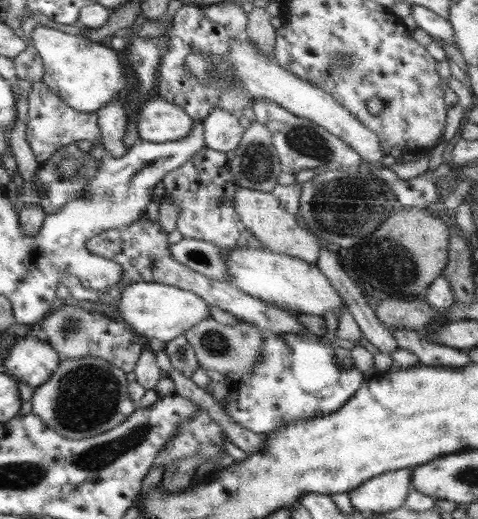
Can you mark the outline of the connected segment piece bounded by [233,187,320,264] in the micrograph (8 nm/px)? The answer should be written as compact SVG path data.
M239 187L233 196L233 207L246 228L256 236L264 248L272 250L276 254L300 258L310 264L318 261L320 241L311 231L299 225L295 215L286 212L271 192Z

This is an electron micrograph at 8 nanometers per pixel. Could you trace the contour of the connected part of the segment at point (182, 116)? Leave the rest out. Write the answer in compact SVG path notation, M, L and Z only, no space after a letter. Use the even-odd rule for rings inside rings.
M157 95L136 112L138 137L147 142L182 140L190 134L190 130L194 130L196 123L182 108Z

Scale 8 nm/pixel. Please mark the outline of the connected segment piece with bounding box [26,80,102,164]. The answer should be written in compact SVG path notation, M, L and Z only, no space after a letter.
M41 80L32 84L32 89L26 94L28 99L28 125L26 126L26 140L34 153L36 162L43 163L47 158L62 150L64 146L87 140L93 145L102 144L98 116L95 112L80 112L74 107L66 106L62 99L54 94Z

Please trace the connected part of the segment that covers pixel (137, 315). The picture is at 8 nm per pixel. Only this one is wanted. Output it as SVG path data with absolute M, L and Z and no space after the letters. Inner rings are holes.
M140 281L131 284L123 290L123 295L117 303L120 316L130 328L144 338L158 339L162 342L170 342L211 316L209 304L197 294L159 282Z

